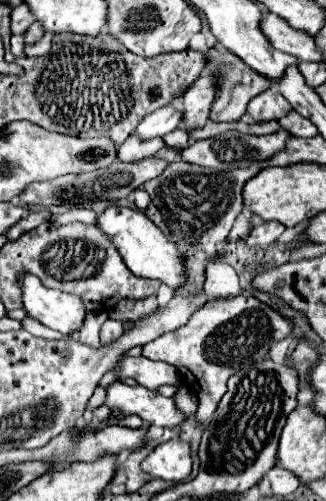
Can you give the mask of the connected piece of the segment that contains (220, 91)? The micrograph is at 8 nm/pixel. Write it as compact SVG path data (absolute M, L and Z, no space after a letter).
M217 46L209 48L205 56L207 56L205 68L209 72L213 72L217 78L217 94L215 94L215 102L211 106L211 116L209 116L213 122L235 122L235 120L239 120L245 114L251 96L257 96L259 92L271 88L271 84L273 84L273 80L267 80L267 76L253 72L253 68L249 68L239 56L219 54Z

